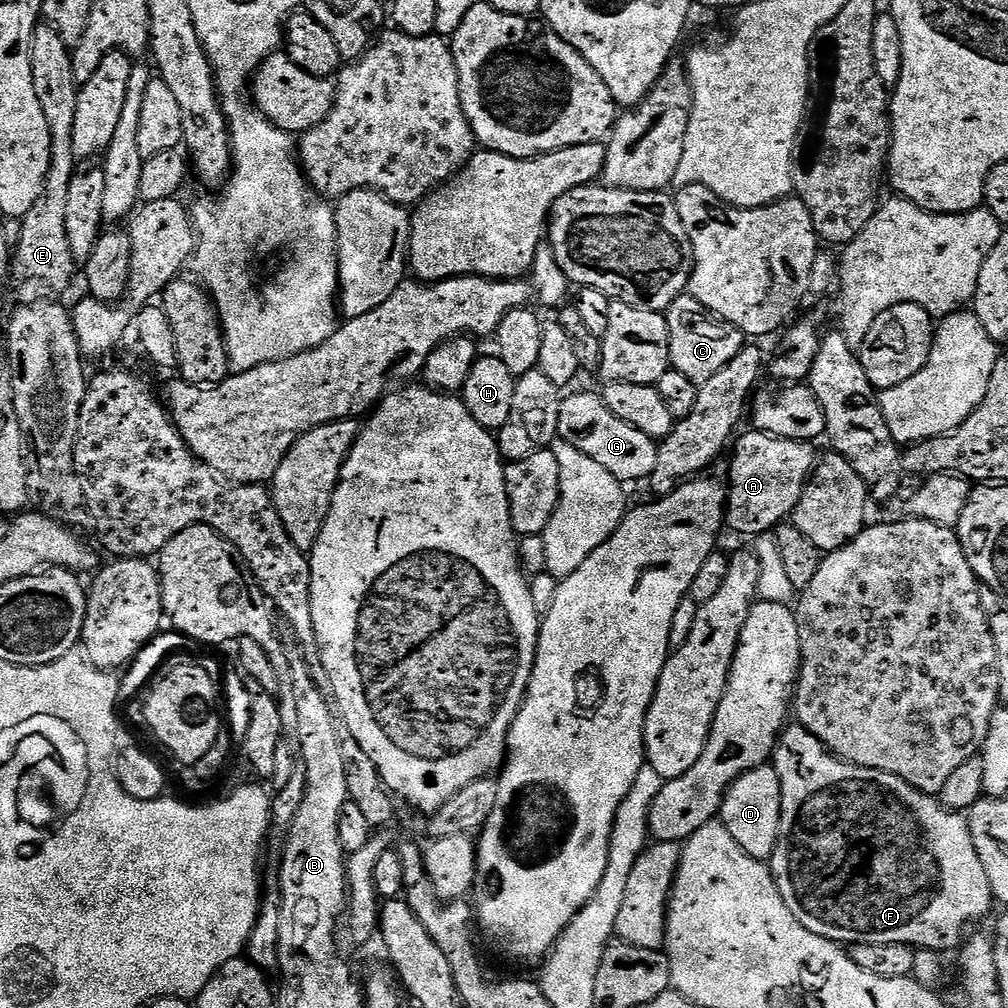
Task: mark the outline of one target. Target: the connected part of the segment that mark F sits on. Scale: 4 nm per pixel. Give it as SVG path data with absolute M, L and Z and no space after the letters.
M796 722L785 727L776 742L776 751L770 757L771 767L776 769L782 782L782 814L778 826L778 842L770 857L772 877L776 880L778 890L782 894L782 902L790 906L790 914L810 930L810 934L818 934L822 938L832 940L841 946L853 944L881 944L882 942L898 942L910 944L913 948L929 948L941 954L959 949L966 933L968 924L980 920L994 905L990 878L986 878L986 870L982 870L982 858L978 858L978 850L974 850L972 835L968 829L968 821L959 812L945 808L935 795L919 792L902 778L889 772L863 768L841 760L822 743L814 734L810 734L800 723Z

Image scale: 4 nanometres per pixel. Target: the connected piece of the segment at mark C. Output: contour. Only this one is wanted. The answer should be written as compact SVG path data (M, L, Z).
M690 294L679 296L673 304L668 307L668 329L670 330L670 358L672 367L677 368L690 382L702 385L710 382L734 354L738 354L744 348L746 337L744 331L730 322L719 319L708 311L698 298Z

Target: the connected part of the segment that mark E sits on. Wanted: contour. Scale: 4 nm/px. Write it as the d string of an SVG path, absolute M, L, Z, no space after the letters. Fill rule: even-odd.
M39 23L32 35L32 53L30 54L30 66L32 67L32 77L34 78L34 94L38 94L38 106L42 106L42 114L46 117L46 126L50 130L50 148L52 150L52 161L48 167L48 173L44 179L44 185L42 186L42 194L38 194L38 202L34 202L34 206L30 206L28 213L22 217L22 223L24 224L20 228L20 237L15 237L14 240L14 272L15 275L25 276L28 280L41 280L44 284L49 284L52 288L64 288L72 280L72 275L77 275L78 262L73 259L70 254L69 239L66 238L66 193L70 190L70 178L78 171L78 158L74 154L74 117L78 111L78 94L80 88L76 82L76 71L72 65L72 52L70 46L66 42L62 42L62 38L58 34L58 30L54 30L49 24Z

